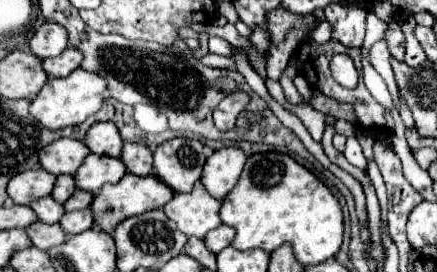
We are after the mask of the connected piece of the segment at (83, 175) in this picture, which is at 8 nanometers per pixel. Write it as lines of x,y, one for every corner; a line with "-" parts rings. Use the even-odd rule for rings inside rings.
89,154
81,168
75,174
77,186
89,192
97,192
103,188
107,182
119,182
125,176
127,168
121,162
121,158
111,158
111,156
97,156

